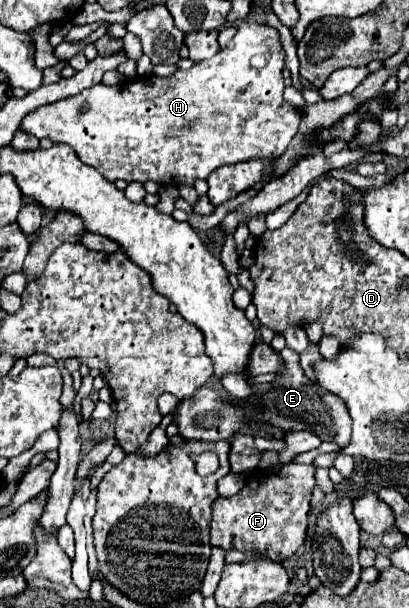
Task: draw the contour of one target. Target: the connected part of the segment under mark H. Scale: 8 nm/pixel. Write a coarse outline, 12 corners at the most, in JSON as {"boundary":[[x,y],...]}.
{"boundary":[[278,31],[30,111],[112,183],[194,185],[298,133]]}

